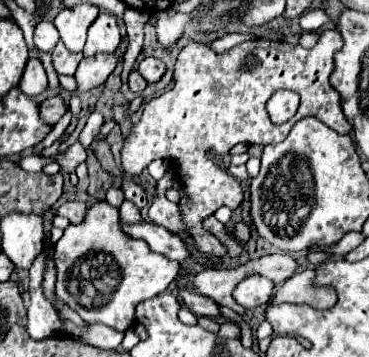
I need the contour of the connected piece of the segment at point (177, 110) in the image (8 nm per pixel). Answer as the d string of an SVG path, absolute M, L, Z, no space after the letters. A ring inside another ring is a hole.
M336 29L323 31L312 49L288 45L284 41L258 39L240 43L218 57L204 44L189 43L177 57L172 91L146 103L140 121L132 125L124 139L122 168L125 179L121 189L125 199L140 210L144 208L147 205L145 190L132 179L140 175L150 161L170 159L180 185L188 195L188 205L180 205L186 233L192 237L198 251L214 257L226 257L228 249L218 243L202 223L222 205L232 211L238 209L244 201L244 191L234 177L226 175L224 169L208 157L208 151L229 152L238 143L280 143L290 133L292 125L308 115L314 115L336 133L348 135L352 125L342 115L338 93L328 83L330 71L334 69L334 51L338 51L338 47L342 47L342 37ZM278 89L290 89L300 95L296 115L282 125L274 125L266 113L266 101Z

